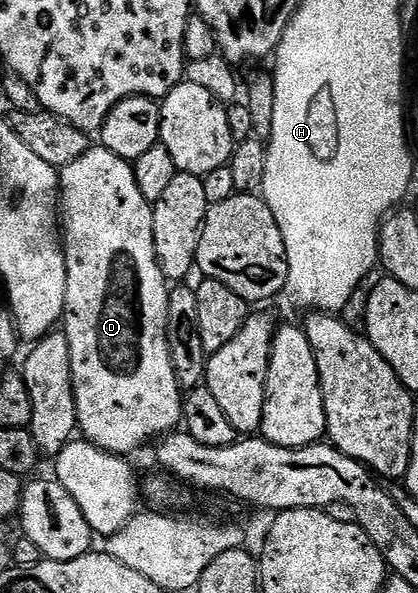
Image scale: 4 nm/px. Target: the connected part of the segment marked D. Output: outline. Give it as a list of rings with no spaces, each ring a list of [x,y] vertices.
[[[91,147],[79,159],[64,166],[59,173],[59,209],[63,214],[63,244],[65,246],[65,266],[67,267],[67,295],[65,296],[65,316],[63,332],[69,344],[69,358],[73,372],[73,394],[77,408],[77,427],[80,436],[105,449],[109,453],[129,455],[132,449],[140,447],[144,441],[160,438],[182,424],[181,403],[183,390],[177,383],[173,364],[169,359],[169,344],[165,339],[165,324],[169,310],[170,286],[161,273],[155,255],[153,242],[153,205],[145,198],[139,185],[135,183],[132,164],[124,161],[119,155],[107,151],[104,147]]]

